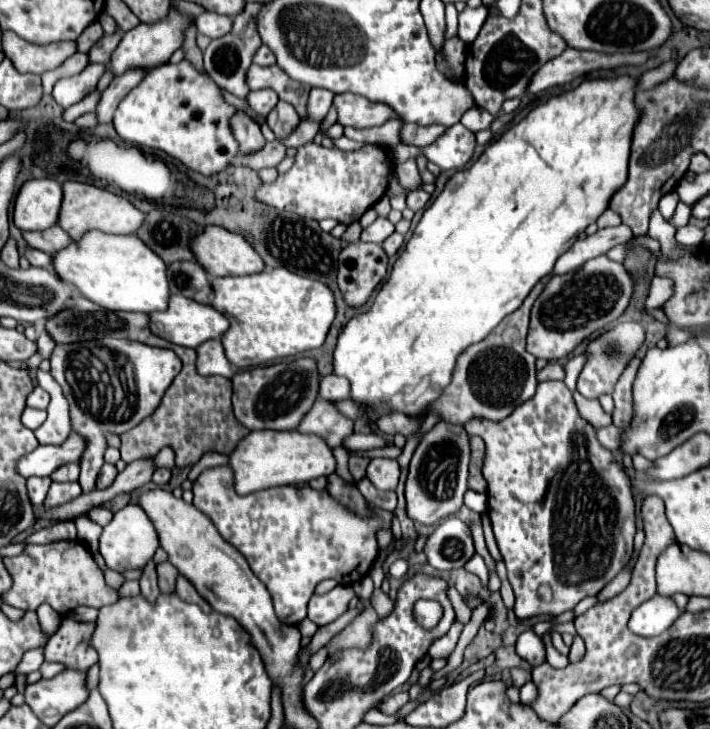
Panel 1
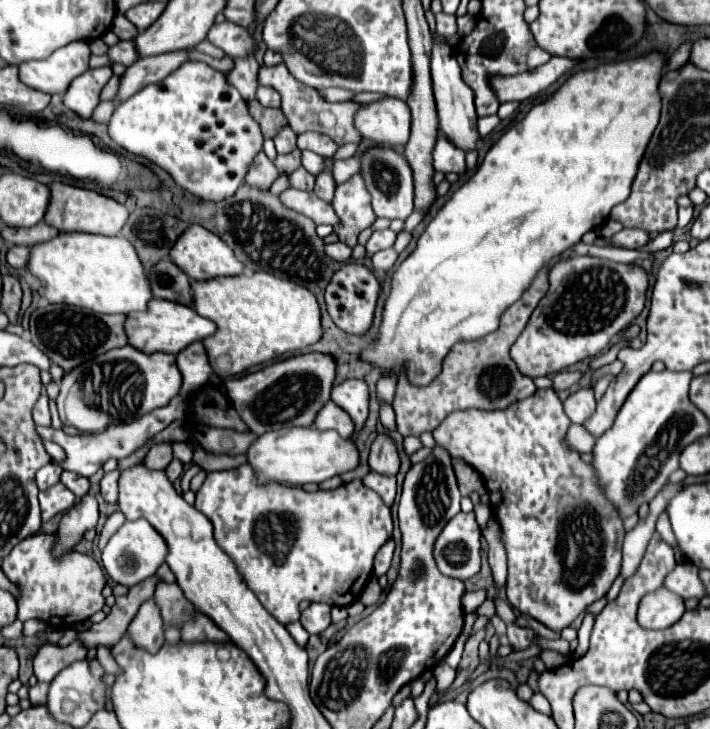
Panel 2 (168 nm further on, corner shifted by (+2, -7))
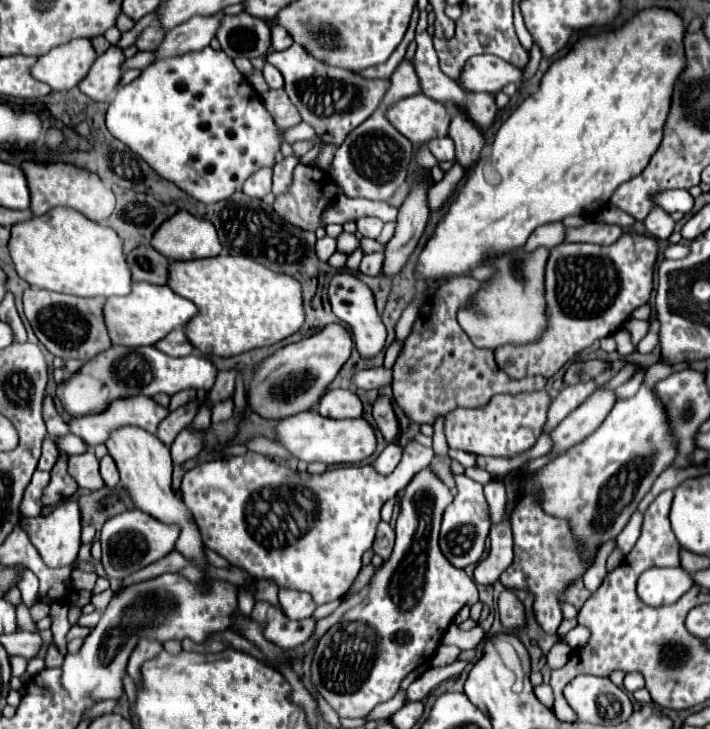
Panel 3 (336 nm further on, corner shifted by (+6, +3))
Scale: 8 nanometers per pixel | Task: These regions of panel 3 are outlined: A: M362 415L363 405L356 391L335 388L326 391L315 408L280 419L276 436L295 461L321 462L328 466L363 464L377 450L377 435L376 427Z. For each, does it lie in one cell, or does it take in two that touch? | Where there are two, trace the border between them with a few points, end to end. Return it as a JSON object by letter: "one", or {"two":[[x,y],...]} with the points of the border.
{"A":{"two":[[314,408],[327,417],[361,417]]}}

